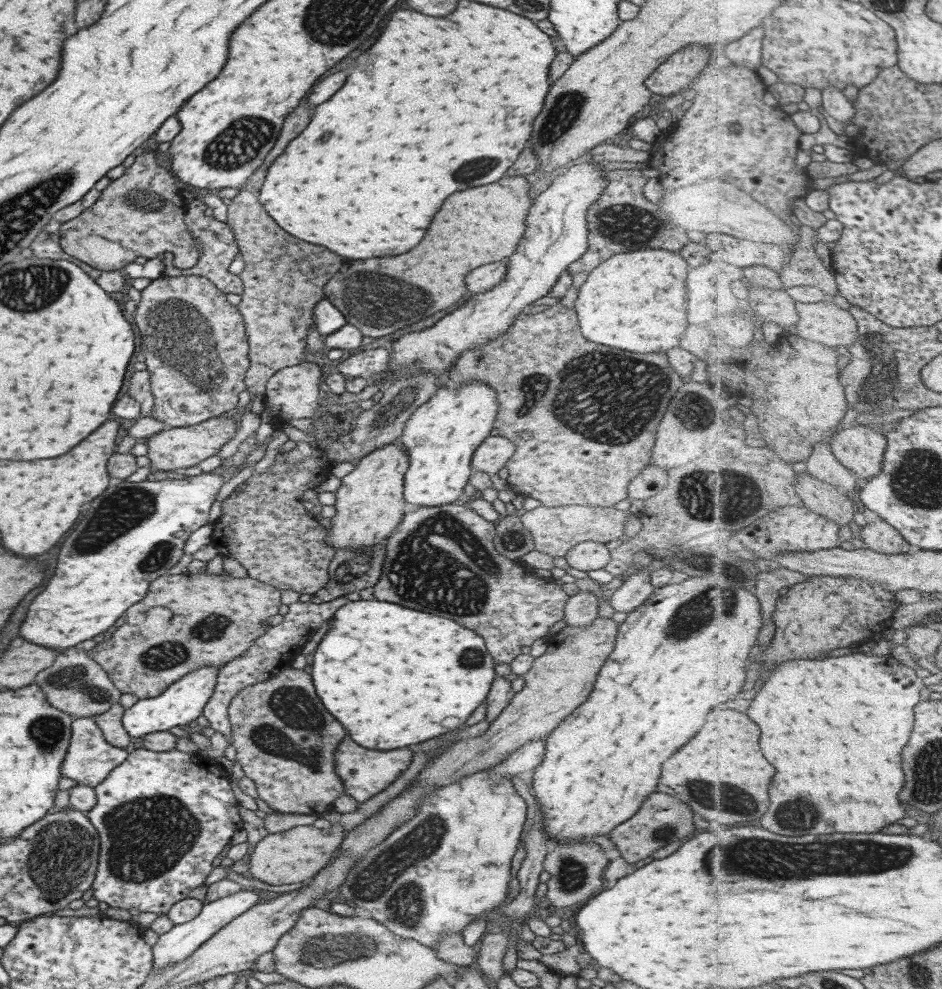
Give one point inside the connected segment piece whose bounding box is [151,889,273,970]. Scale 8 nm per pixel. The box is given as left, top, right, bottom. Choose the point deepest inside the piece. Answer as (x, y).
(181, 940)

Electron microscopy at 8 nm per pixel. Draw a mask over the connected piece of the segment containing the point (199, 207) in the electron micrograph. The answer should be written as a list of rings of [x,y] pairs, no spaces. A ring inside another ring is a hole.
[[[192,200],[186,204],[185,210],[185,225],[187,231],[195,239],[195,245],[202,250],[202,254],[198,258],[198,262],[192,267],[187,269],[177,269],[172,264],[172,255],[169,252],[162,253],[160,258],[163,263],[164,270],[162,272],[165,277],[173,276],[202,276],[209,279],[219,290],[229,294],[241,294],[243,285],[241,279],[236,274],[228,272],[231,260],[238,254],[238,248],[235,244],[235,239],[232,236],[230,227],[219,220],[215,220],[212,216],[205,216],[203,211],[206,209],[205,204],[200,200]]]

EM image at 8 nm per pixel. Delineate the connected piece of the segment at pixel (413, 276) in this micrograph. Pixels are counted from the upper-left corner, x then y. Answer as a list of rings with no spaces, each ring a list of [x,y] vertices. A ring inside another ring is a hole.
[[[511,176],[511,178],[501,178],[499,182],[479,186],[479,188],[467,188],[463,192],[455,192],[441,204],[437,214],[433,216],[433,222],[427,226],[427,232],[423,240],[411,248],[409,252],[401,256],[389,256],[389,258],[371,258],[371,260],[355,260],[347,262],[341,266],[323,286],[324,298],[327,299],[346,320],[346,324],[355,326],[365,337],[371,337],[371,343],[359,345],[355,351],[360,352],[368,349],[381,347],[391,353],[391,344],[401,336],[411,332],[420,332],[425,328],[433,326],[434,322],[442,316],[445,316],[445,310],[429,312],[429,308],[449,308],[459,298],[467,292],[465,288],[465,274],[481,264],[497,262],[513,254],[517,242],[525,233],[525,220],[529,215],[531,200],[529,188],[531,186],[527,177]],[[385,296],[391,296],[391,304],[379,304]]]

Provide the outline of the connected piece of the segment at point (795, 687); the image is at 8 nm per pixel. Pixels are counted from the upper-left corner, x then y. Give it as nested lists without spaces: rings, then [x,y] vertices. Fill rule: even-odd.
[[[867,652],[850,653],[851,656],[839,656],[839,658],[827,658],[827,660],[793,660],[783,662],[773,676],[765,682],[761,692],[757,694],[755,702],[749,708],[749,716],[761,726],[761,748],[769,760],[773,760],[773,766],[777,768],[777,776],[773,778],[773,784],[769,792],[773,792],[773,804],[769,806],[769,814],[761,818],[761,826],[769,828],[771,832],[783,834],[783,836],[807,836],[807,834],[835,834],[835,832],[847,832],[847,834],[859,834],[859,832],[881,832],[885,826],[897,824],[907,816],[907,810],[903,808],[899,794],[905,786],[905,772],[903,772],[903,750],[909,742],[909,736],[915,726],[916,708],[922,702],[921,692],[926,688],[924,679],[915,674],[915,669],[902,664],[891,654],[874,655]]]

